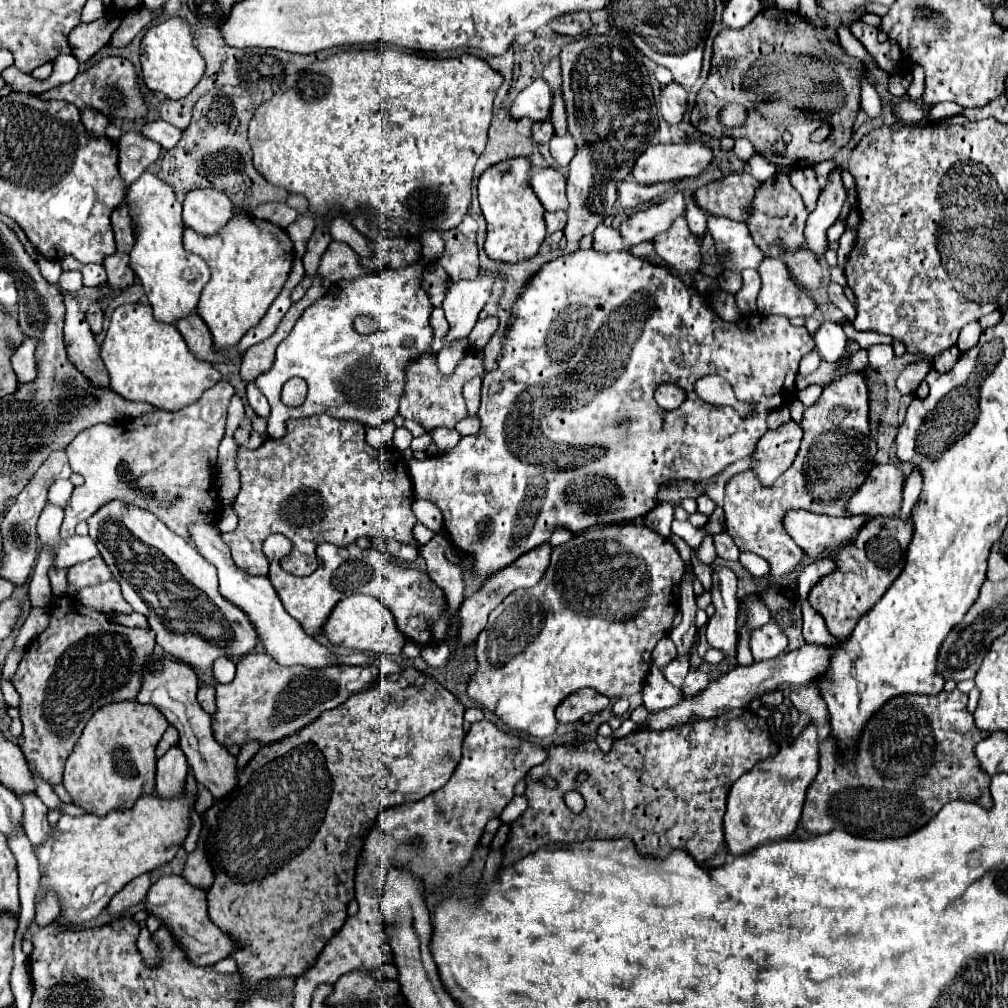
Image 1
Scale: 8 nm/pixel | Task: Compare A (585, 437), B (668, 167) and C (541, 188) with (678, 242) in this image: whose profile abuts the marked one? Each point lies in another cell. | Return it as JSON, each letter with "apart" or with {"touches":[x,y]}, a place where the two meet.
{"A":{"touches":[677,274]},"B":"apart","C":"apart"}

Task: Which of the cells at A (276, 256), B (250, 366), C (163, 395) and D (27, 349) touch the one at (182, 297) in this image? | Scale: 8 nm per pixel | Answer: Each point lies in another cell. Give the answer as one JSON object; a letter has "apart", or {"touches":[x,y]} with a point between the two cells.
{"A":{"touches":[203,261]},"B":"apart","C":{"touches":[157,318]},"D":"apart"}

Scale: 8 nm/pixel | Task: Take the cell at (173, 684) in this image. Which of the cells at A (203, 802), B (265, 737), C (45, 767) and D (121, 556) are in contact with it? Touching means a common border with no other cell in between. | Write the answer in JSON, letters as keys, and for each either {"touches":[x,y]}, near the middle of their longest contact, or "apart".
{"A":{"touches":[208,789]},"B":{"touches":[215,736]},"C":{"touches":[144,672]},"D":{"touches":[176,658]}}

